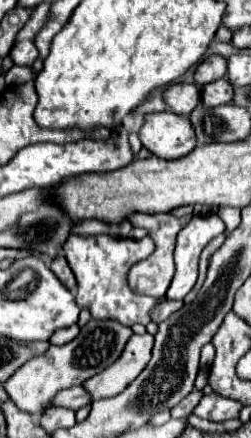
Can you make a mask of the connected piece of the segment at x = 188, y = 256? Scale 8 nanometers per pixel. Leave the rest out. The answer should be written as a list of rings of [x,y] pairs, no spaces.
[[[216,213],[194,215],[190,223],[178,233],[174,263],[176,275],[166,293],[168,299],[184,299],[198,277],[198,257],[210,239],[224,233],[226,227]]]

